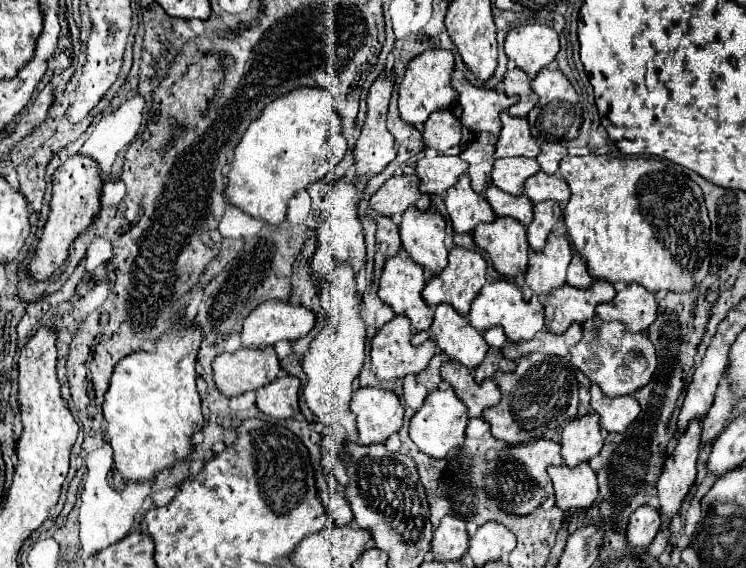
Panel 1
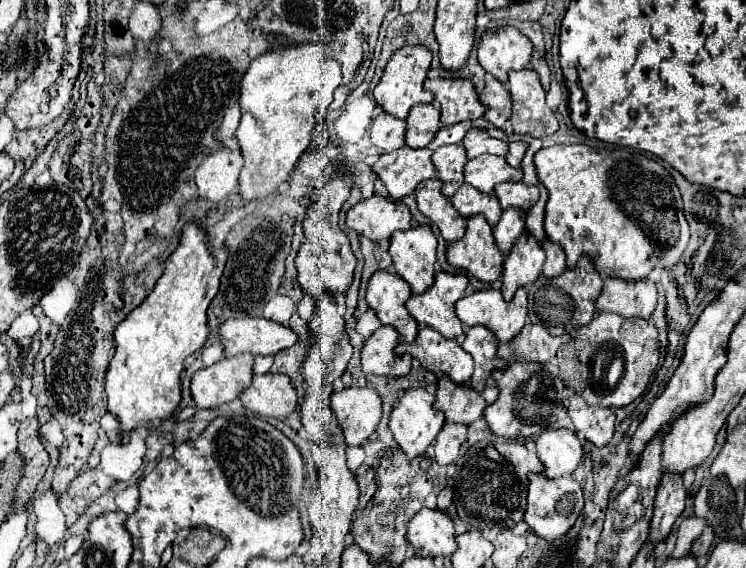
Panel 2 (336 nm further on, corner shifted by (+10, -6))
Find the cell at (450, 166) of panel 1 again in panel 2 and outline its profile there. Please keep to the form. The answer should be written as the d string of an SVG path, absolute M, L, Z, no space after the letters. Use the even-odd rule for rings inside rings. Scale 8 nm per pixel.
M404 146L400 150L386 152L372 164L372 168L394 200L412 194L422 180L436 176L430 148L414 150Z

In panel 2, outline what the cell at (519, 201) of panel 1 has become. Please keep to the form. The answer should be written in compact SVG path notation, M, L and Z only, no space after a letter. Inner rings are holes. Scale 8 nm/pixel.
M464 184L456 190L456 194L450 198L454 208L462 214L462 216L472 216L472 214L484 214L490 226L496 226L496 222L500 222L500 202L496 202L494 194L482 194L480 190Z

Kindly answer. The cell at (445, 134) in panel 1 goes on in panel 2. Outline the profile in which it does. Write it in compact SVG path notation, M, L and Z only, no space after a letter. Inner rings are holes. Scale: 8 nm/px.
M418 104L410 108L406 118L406 146L426 148L440 128L440 112L432 104Z

